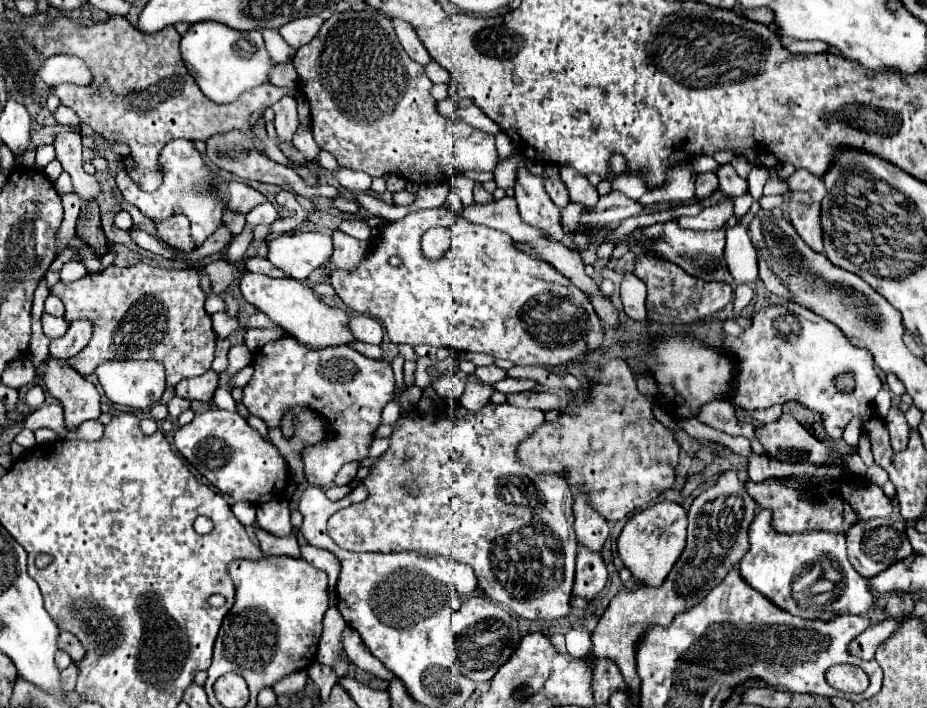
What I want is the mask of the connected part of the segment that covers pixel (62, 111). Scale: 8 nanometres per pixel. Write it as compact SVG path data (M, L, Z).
M59 105L59 109L55 111L55 119L61 125L69 125L69 127L83 127L83 121L75 115L75 111L69 111L69 107Z

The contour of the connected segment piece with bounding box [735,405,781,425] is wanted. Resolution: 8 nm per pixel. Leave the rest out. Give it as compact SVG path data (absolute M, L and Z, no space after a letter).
M773 405L769 409L753 409L753 411L745 411L745 409L735 407L735 413L741 415L741 417L753 419L759 425L765 425L765 423L773 423L773 421L777 421L781 417L781 407L779 405Z

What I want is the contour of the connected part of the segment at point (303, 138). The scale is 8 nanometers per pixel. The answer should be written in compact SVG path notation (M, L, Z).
M309 125L305 129L301 129L299 133L295 133L293 137L293 145L311 161L311 163L317 163L317 153L319 153L319 145L313 141L313 135L311 135L311 129Z

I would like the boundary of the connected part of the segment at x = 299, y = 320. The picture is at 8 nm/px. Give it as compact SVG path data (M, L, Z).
M245 273L239 281L239 291L245 297L247 303L255 305L259 311L269 315L285 333L293 335L301 343L313 349L325 349L325 347L337 347L337 345L351 345L355 343L355 335L349 329L349 313L345 309L333 307L319 299L309 287L305 287L297 279L271 279L267 275L257 273Z

